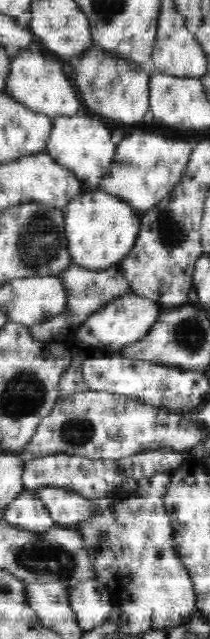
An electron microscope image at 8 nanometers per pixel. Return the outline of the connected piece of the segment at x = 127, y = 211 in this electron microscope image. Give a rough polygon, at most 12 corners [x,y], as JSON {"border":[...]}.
{"border":[[96,189],[64,208],[72,264],[106,270],[138,238],[142,213]]}

